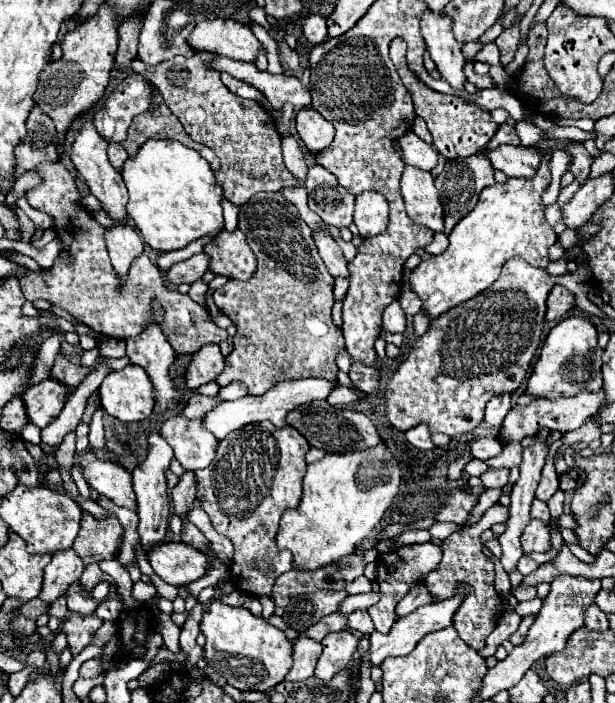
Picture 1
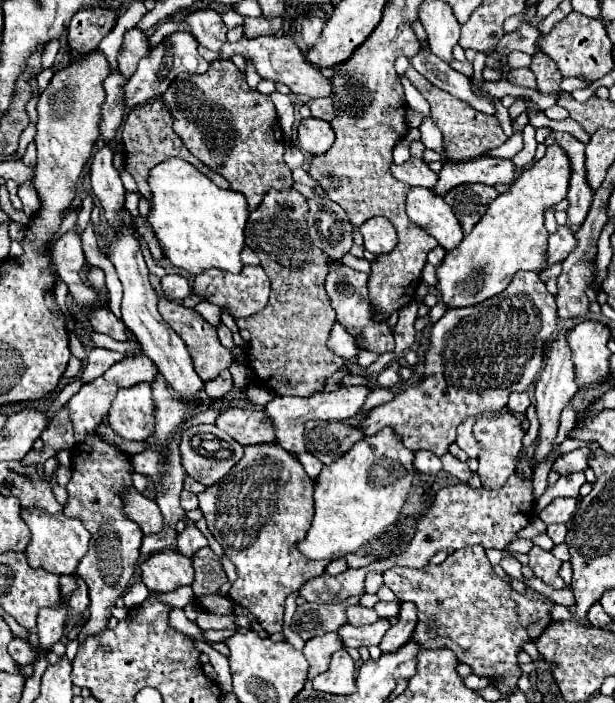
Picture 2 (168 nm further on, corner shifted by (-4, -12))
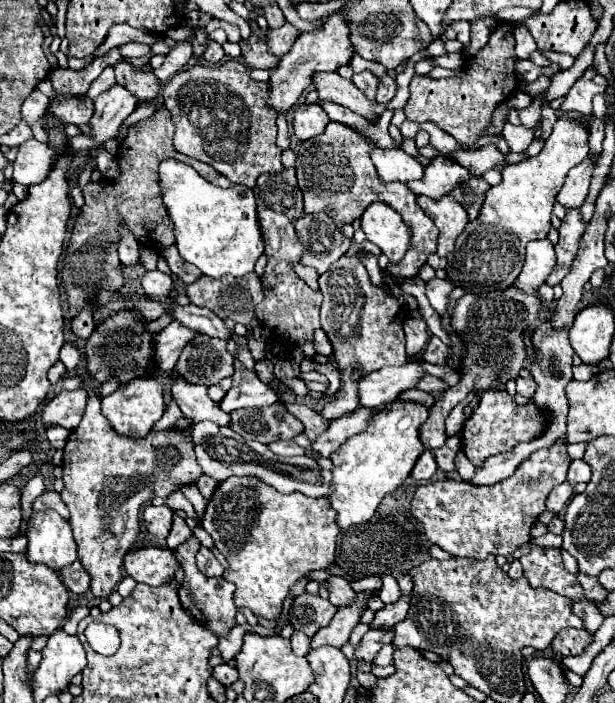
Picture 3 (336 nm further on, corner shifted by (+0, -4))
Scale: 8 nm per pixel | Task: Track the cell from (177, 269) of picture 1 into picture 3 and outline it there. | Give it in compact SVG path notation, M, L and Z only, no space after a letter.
M153 270L153 272L143 274L141 286L143 286L145 296L163 298L173 290L173 280L171 280L171 276L167 276L167 274L159 272L159 270Z

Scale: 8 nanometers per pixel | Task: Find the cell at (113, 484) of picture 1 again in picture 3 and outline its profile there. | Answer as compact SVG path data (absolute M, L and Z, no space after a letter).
M165 504L163 506L147 506L143 510L143 522L145 522L145 528L149 534L165 540L173 526L173 510L169 510Z

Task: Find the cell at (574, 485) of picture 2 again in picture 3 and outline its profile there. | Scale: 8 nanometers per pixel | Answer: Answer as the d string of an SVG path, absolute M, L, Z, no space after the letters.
M573 460L569 466L567 480L571 482L589 482L591 480L591 468L585 460Z

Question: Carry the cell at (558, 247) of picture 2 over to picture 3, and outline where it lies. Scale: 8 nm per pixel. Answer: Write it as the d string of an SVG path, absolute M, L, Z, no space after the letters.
M547 238L535 240L535 242L527 244L527 260L525 260L523 272L519 274L519 278L515 280L513 286L525 294L533 294L535 290L539 290L539 286L551 274L553 266L555 266L553 244Z

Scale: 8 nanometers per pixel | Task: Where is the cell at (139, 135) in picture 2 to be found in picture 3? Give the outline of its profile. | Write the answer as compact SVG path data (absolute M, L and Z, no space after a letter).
M157 106L155 116L131 126L125 140L121 142L119 154L117 154L117 164L119 164L117 180L89 182L83 188L85 204L81 206L79 216L73 224L67 254L63 258L63 268L61 268L61 284L67 294L71 318L75 318L87 306L89 300L93 302L99 290L119 292L119 288L123 286L125 282L123 270L117 258L117 244L121 240L121 234L117 232L119 226L127 226L141 246L159 250L175 244L173 222L161 198L159 172L157 172L161 160L177 158L189 164L191 168L195 168L211 184L217 184L223 188L231 186L231 182L223 174L219 174L215 168L179 154L173 148L173 134L175 134L175 124L171 122L169 110L165 106Z

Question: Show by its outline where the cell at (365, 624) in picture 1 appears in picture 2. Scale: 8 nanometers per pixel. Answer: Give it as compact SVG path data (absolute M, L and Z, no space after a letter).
M359 604L355 606L347 606L347 618L349 618L349 624L353 626L365 626L365 624L373 624L375 620L379 620L379 616L375 616L373 610L369 608L363 608Z

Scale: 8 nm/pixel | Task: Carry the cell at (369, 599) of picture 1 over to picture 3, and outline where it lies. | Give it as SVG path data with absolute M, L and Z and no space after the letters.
M383 576L383 588L379 590L379 598L381 598L385 604L391 604L391 602L395 602L399 596L401 596L401 592L399 592L397 580L395 580L393 576Z

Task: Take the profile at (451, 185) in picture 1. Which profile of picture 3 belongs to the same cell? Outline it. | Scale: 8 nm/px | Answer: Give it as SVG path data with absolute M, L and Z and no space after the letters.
M469 178L467 182L463 182L459 188L455 188L453 192L449 192L451 198L455 198L469 214L471 220L475 220L479 216L479 208L485 200L485 192L491 186L483 180L483 178Z

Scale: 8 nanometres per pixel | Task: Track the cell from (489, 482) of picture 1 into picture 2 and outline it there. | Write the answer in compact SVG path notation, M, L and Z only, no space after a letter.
M501 412L495 416L483 416L483 420L475 420L473 434L485 446L483 456L479 456L479 470L477 470L483 488L489 488L489 490L503 488L507 478L515 474L517 456L521 452L521 438L525 434L521 428L521 420L509 412Z

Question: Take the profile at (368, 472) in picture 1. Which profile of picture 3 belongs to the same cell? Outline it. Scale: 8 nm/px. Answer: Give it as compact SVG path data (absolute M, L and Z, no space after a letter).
M397 400L385 410L375 412L369 426L357 436L347 438L345 444L341 444L341 448L335 452L335 456L331 456L335 464L335 492L329 496L329 500L339 512L339 528L347 530L349 526L367 522L375 514L383 496L397 490L399 484L411 474L415 462L425 450L419 438L419 428L427 420L427 416L429 410L423 404Z

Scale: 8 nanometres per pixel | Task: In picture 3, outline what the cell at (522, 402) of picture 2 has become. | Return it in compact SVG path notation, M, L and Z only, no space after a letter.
M519 378L517 380L517 392L525 398L531 398L537 390L537 382L533 378Z

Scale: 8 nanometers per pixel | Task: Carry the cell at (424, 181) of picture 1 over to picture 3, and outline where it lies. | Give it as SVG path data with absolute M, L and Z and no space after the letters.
M419 196L417 204L423 208L423 212L429 218L433 218L435 226L439 228L437 254L441 258L445 258L455 248L455 238L465 230L465 224L469 222L467 212L451 196L443 196L441 200L431 200L431 198Z

